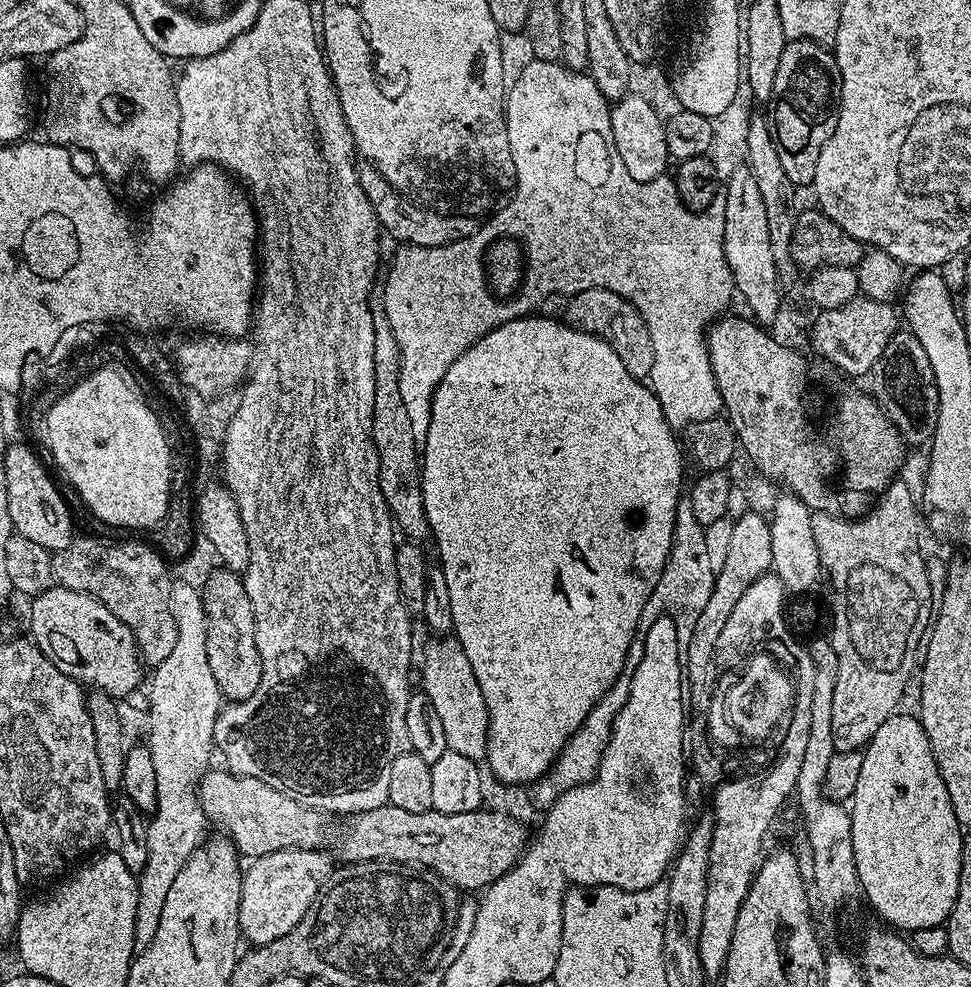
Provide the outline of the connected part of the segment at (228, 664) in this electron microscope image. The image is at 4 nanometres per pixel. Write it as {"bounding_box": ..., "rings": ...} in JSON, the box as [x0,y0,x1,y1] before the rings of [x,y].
{"bounding_box":[202,566,262,702],"rings":[[[216,566],[208,581],[202,584],[202,599],[206,622],[206,658],[210,662],[210,674],[214,674],[214,682],[218,682],[220,687],[221,697],[228,702],[250,698],[262,678],[262,660],[254,638],[254,610],[243,579],[226,567]]]}

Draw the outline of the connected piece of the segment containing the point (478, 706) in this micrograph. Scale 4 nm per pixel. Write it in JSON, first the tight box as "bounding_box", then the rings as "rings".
{"bounding_box":[420,638,488,762],"rings":[[[436,638],[424,652],[424,669],[421,670],[420,676],[424,679],[422,690],[430,698],[430,703],[442,722],[448,750],[457,751],[463,757],[477,762],[483,761],[488,755],[488,711],[486,698],[482,698],[482,689],[478,687],[478,678],[474,678],[474,669],[470,667],[470,658],[466,658],[466,650],[462,650],[455,638]]]}

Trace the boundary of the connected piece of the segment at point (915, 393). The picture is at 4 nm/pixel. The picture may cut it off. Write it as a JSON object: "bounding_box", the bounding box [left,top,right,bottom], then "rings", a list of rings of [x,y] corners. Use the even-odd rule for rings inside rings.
{"bounding_box":[870,330,940,445],"rings":[[[898,330],[890,342],[886,342],[886,350],[882,350],[882,358],[874,362],[870,373],[872,380],[871,395],[876,397],[890,422],[899,430],[905,445],[927,445],[936,432],[940,399],[936,375],[930,366],[930,358],[926,358],[926,350],[922,350],[922,342],[910,330]]]}

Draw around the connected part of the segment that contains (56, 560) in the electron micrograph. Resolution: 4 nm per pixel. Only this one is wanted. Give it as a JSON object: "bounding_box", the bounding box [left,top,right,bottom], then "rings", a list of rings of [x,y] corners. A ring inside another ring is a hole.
{"bounding_box":[52,538,178,670],"rings":[[[73,538],[67,546],[52,553],[52,574],[59,587],[96,597],[110,614],[118,617],[136,639],[141,661],[154,670],[174,650],[178,628],[170,602],[173,577],[168,576],[169,565],[148,544],[135,544],[132,540],[125,544],[103,544],[100,540]]]}

